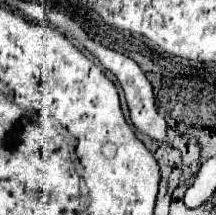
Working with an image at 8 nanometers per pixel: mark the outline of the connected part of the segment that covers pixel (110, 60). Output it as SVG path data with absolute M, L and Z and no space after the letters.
M73 25L73 31L71 31L71 27L65 29L65 31L67 31L67 33L73 33L73 39L77 39L89 53L93 53L93 55L101 61L103 67L107 67L111 73L115 73L115 77L117 77L119 83L123 85L123 93L125 93L125 97L127 97L127 105L129 105L129 111L131 111L131 123L133 123L139 131L147 133L151 139L161 139L161 141L165 141L167 123L165 123L165 119L157 113L153 87L151 87L151 83L147 81L145 73L139 69L139 65L137 65L131 57L127 57L127 55L123 55L123 53L117 53L117 51L113 51L113 49L107 49L107 47L95 43L93 39L89 39L87 33L85 33L79 25Z

